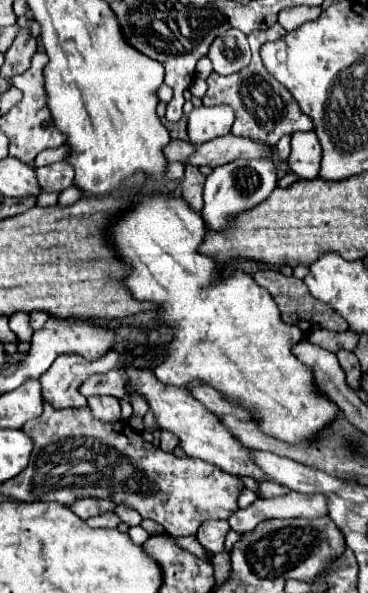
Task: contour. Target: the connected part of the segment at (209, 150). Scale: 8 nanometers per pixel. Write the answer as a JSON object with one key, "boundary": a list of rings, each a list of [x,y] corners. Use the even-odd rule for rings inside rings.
{"boundary":[[[234,134],[214,138],[202,146],[196,146],[194,154],[186,158],[184,164],[194,164],[194,166],[218,166],[226,164],[238,158],[260,158],[266,154],[266,150],[272,152],[272,148],[262,146],[250,138],[238,138]]]}

